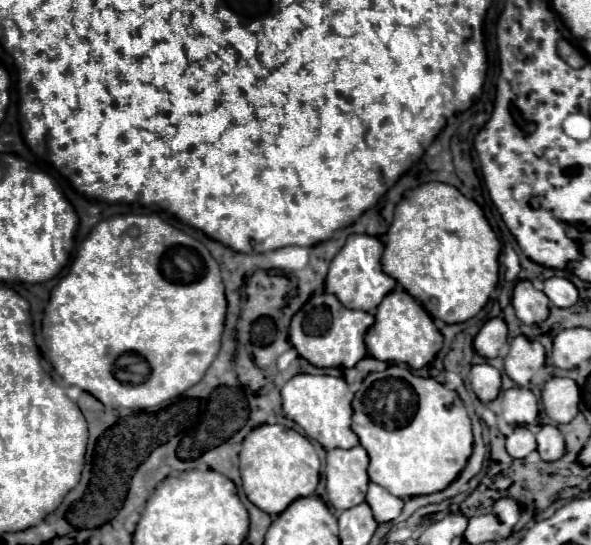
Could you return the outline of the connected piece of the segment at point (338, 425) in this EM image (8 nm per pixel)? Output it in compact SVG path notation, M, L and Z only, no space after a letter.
M295 375L291 377L283 389L283 413L293 419L311 439L319 441L325 449L351 449L359 445L359 437L351 431L351 401L353 391L341 377L331 375Z

